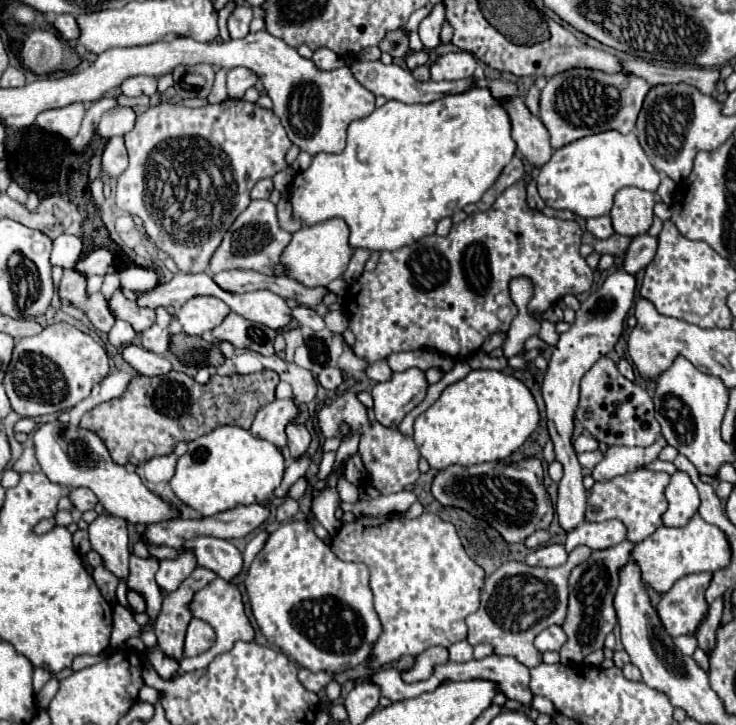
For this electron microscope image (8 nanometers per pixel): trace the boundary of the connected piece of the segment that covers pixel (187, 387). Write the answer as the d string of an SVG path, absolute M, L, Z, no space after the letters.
M176 371L164 377L136 375L122 397L106 401L90 413L84 413L80 427L94 431L104 441L112 461L118 465L142 465L152 457L170 455L178 441L194 441L220 425L250 429L258 409L274 399L276 383L278 375L274 371L232 377L212 375L208 385L200 385L192 377Z

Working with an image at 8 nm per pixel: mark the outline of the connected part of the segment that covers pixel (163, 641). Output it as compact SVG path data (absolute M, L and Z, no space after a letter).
M196 567L192 575L174 593L164 595L162 611L154 623L154 633L158 637L158 647L166 657L176 659L176 661L184 657L182 655L184 635L192 619L188 605L194 593L200 591L204 585L208 585L212 579L216 579L216 573L204 567Z

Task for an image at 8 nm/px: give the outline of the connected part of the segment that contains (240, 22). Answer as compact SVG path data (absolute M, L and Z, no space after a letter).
M236 5L228 17L228 31L232 39L242 39L248 35L252 21L252 7L250 5Z

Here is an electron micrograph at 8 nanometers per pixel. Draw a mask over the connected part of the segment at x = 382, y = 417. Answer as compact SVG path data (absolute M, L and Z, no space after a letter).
M420 369L394 373L390 381L376 383L372 389L376 419L386 427L398 427L400 419L424 399L426 389L428 381Z

